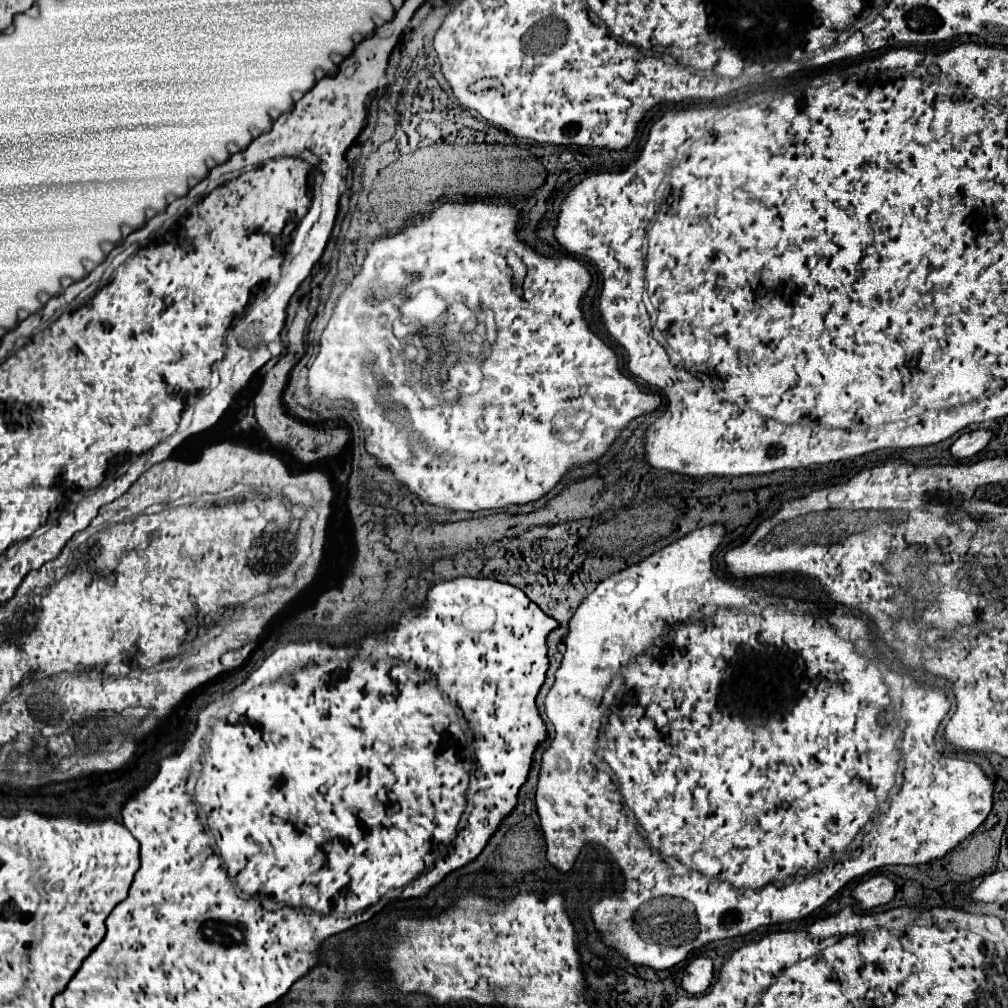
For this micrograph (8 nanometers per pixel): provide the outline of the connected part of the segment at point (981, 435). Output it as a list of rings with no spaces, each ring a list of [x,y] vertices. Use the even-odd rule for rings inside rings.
[[[978,428],[978,430],[972,430],[968,434],[962,434],[950,448],[952,456],[956,458],[968,458],[968,456],[974,456],[978,454],[980,450],[984,450],[988,446],[992,438],[992,432],[990,430],[984,430],[984,428]]]

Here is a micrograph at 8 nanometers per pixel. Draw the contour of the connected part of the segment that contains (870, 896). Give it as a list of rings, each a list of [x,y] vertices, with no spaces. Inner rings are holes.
[[[884,874],[868,878],[866,882],[858,884],[856,890],[852,892],[852,896],[856,898],[860,910],[870,910],[874,906],[886,904],[894,898],[894,894],[896,894],[896,882],[890,880]]]

